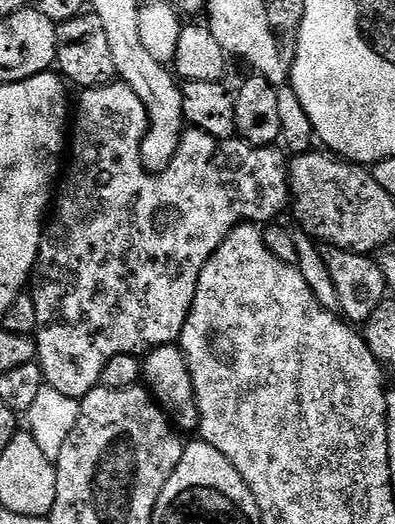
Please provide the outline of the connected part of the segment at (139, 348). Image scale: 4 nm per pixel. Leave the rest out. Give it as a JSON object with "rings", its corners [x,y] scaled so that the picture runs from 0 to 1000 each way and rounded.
{"rings":[[[309,156],[258,160],[243,168],[213,168],[197,177],[200,200],[185,206],[185,235],[175,244],[175,311],[144,351],[144,372],[134,382],[134,410],[109,437],[109,452],[99,464],[99,483],[89,494],[89,515],[73,536],[73,561],[84,569],[84,584],[94,584],[94,622],[84,635],[89,658],[99,670],[94,693],[109,710],[116,739],[154,744],[175,760],[208,765],[238,740],[253,739],[256,706],[266,706],[266,691],[276,683],[296,683],[306,676],[352,679],[370,676],[387,664],[405,664],[420,656],[443,656],[463,634],[468,615],[478,607],[478,592],[489,584],[489,569],[499,561],[499,538],[529,492],[580,454],[580,447],[608,427],[648,431],[696,424],[706,412],[732,397],[737,380],[737,351],[732,345],[732,305],[704,281],[678,279],[643,282],[638,275],[603,263],[552,267],[509,248],[476,242],[453,265],[448,294],[428,309],[415,328],[375,328],[357,309],[357,271],[372,254],[372,212],[337,179],[337,172]]]}

